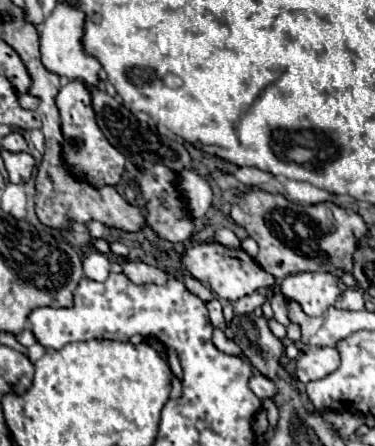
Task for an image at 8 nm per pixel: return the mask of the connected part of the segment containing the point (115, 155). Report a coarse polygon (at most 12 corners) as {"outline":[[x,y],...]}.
{"outline":[[91,92],[57,94],[61,160],[95,188],[117,186],[125,158],[95,122]]}

